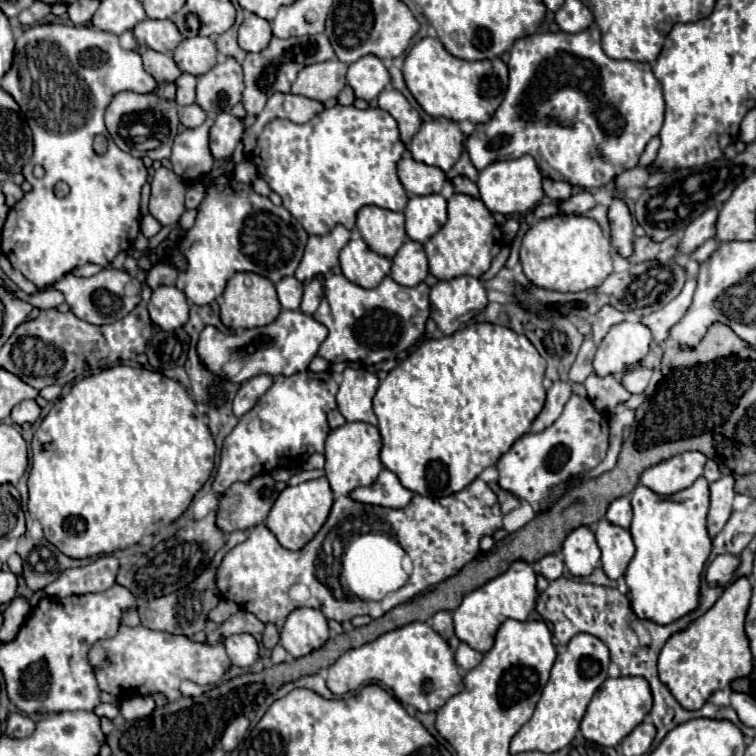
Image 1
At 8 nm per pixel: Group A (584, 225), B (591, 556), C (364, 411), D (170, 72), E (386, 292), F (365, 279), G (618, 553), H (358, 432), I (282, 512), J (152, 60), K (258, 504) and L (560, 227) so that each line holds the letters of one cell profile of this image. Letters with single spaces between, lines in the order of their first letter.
A L
B
C
D J
E
F
G
H
I
K

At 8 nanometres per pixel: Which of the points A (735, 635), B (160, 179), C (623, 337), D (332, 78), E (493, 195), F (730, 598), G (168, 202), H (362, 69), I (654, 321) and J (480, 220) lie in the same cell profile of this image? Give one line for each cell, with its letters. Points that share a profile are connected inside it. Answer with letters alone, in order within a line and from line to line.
A F
B G
C
D
E
H
I
J

